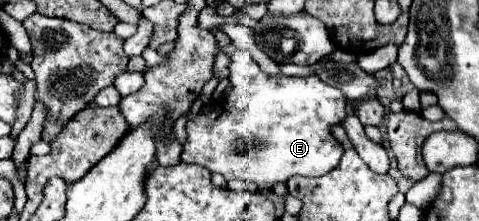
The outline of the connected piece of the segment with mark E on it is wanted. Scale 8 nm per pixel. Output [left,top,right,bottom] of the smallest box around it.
[181,43,347,189]

